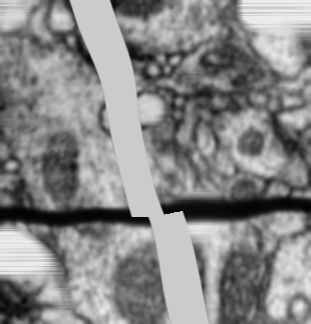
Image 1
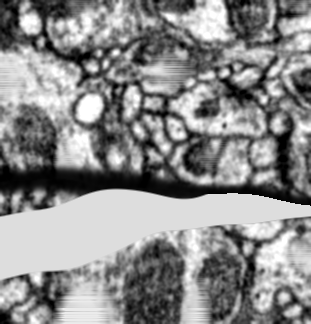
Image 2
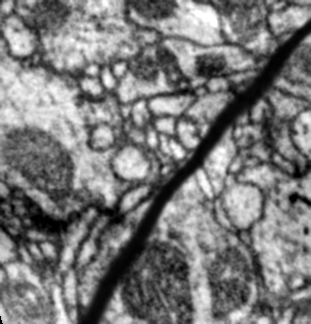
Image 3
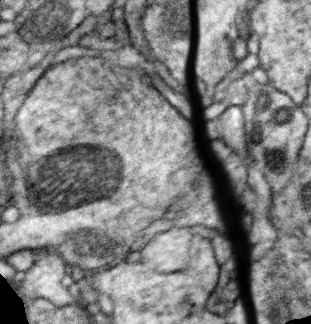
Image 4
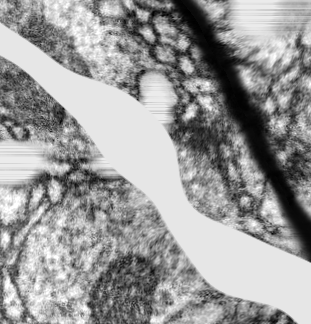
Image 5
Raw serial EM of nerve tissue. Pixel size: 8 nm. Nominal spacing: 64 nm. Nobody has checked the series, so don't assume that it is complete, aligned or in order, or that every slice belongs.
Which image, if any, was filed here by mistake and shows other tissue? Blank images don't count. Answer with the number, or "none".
none

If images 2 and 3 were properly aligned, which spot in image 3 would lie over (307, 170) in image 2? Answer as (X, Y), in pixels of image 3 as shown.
(290, 140)

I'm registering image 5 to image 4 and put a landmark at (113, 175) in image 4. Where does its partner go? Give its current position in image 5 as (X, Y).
(140, 269)

